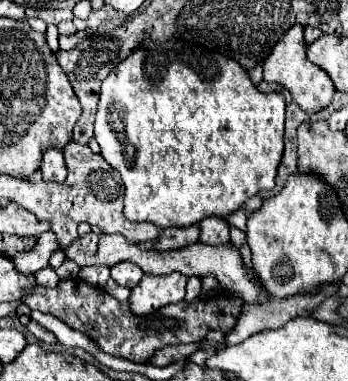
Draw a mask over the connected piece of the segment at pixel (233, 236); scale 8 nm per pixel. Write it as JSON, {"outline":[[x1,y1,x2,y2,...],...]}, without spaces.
{"outline":[[230,227,230,243,234,245,234,247,238,247,238,251,242,253,242,259,244,259,244,263,246,263,246,267,250,269,252,267,252,263,250,263,250,247,248,247,248,243,246,243,246,235,244,235,244,231,240,231,240,229,236,229,236,227]]}

